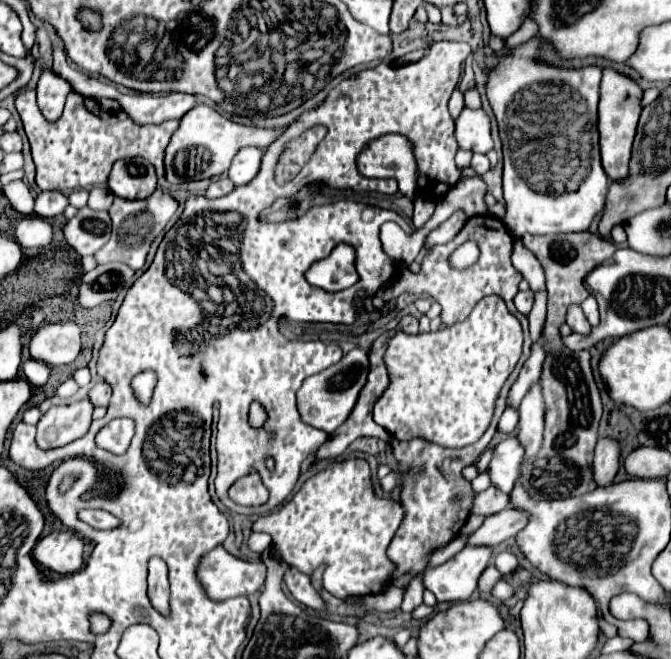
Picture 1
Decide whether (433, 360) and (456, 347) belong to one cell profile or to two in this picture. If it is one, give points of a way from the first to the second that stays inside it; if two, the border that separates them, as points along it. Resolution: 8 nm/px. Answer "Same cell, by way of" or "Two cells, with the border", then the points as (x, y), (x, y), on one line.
Same cell, by way of (444, 354)

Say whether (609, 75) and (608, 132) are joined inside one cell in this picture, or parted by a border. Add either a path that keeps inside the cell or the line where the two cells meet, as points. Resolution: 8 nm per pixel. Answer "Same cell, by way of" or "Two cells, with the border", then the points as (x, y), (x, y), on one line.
Same cell, by way of (610, 104)

